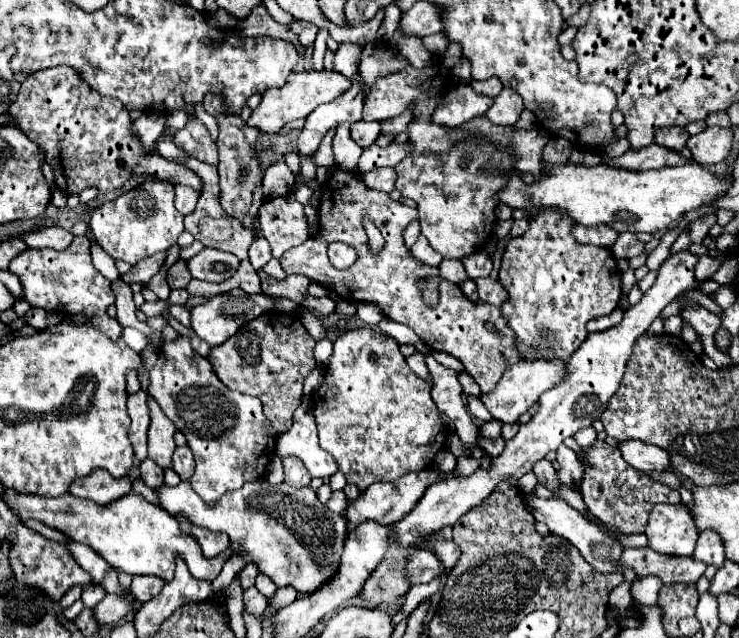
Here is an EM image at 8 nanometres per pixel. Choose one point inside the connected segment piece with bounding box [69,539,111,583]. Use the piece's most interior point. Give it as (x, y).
(87, 558)

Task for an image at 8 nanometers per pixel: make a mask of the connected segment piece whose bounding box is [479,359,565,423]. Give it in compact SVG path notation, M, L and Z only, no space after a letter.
M539 359L539 361L519 361L515 365L511 365L501 381L497 383L497 389L493 389L489 395L481 393L479 399L481 403L489 409L489 413L503 421L503 423L517 423L517 419L533 405L539 401L541 393L551 389L555 383L559 383L565 375L565 365L561 361L547 361L547 359Z

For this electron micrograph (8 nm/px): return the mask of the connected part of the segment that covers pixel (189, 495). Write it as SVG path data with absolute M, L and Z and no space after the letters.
M181 481L175 487L163 485L155 489L155 493L159 505L169 515L185 515L193 525L229 535L233 557L227 561L217 581L211 583L215 595L223 595L233 575L249 561L255 561L259 571L271 577L279 587L293 585L301 593L313 593L337 571L345 541L345 519L321 505L315 491L309 487L291 489L285 483L271 485L267 481L245 483L241 489L225 493L225 497L215 503L201 501L189 481Z

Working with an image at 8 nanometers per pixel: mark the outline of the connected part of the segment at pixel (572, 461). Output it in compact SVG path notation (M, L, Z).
M560 445L556 451L556 458L557 463L559 463L557 481L579 491L577 487L579 487L579 481L581 481L581 475L579 475L581 465L577 461L577 453L571 451L567 445Z

